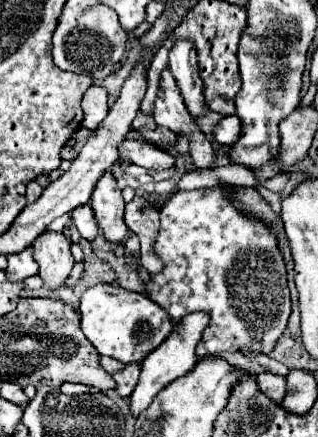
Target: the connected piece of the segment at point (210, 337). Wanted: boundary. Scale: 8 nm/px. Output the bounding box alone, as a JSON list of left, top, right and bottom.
[147,187,291,355]

